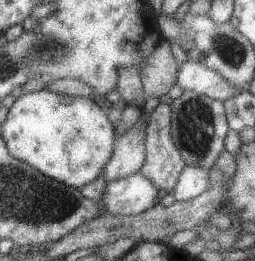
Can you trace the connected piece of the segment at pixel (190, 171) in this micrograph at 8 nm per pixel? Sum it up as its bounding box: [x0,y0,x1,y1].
[174,165,210,201]

